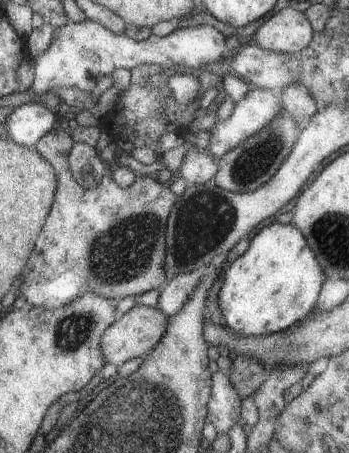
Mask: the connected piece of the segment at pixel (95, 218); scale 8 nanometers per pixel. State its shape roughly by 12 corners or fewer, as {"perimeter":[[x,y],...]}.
{"perimeter":[[59,124],[56,191],[17,290],[51,311],[160,290],[175,197],[150,176],[73,180]]}

